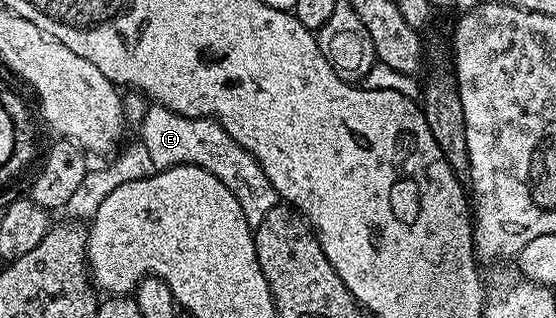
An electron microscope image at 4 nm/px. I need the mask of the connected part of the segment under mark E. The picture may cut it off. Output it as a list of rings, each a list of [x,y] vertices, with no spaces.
[[[154,103],[147,108],[139,129],[139,142],[147,146],[157,170],[190,164],[215,174],[215,178],[219,178],[219,182],[223,182],[223,186],[235,194],[235,202],[239,202],[239,210],[243,210],[243,218],[247,218],[250,228],[257,228],[265,215],[278,204],[275,186],[267,174],[263,174],[257,159],[243,150],[243,146],[239,146],[239,142],[235,142],[235,138],[231,138],[231,134],[227,134],[227,130],[223,130],[223,126],[216,120],[204,116],[184,116]]]

